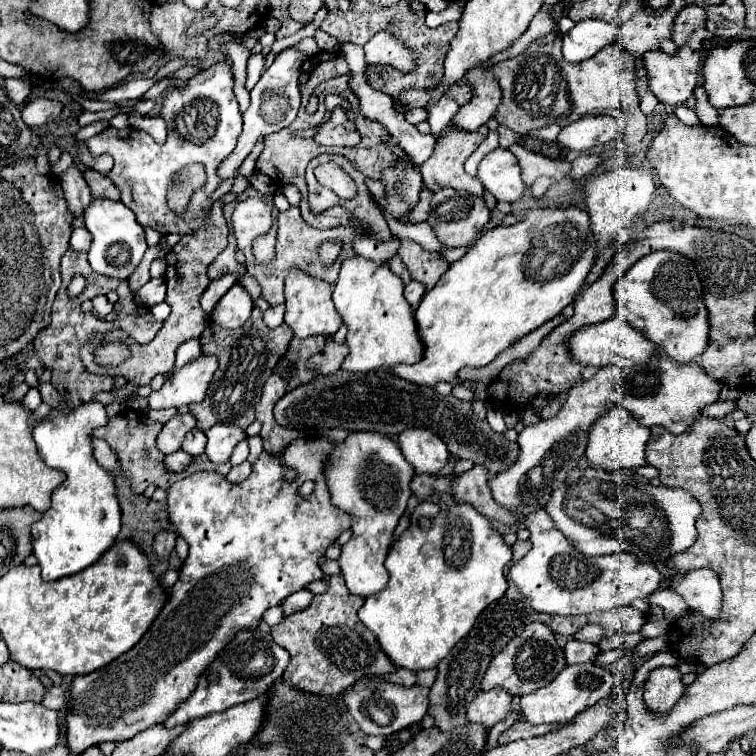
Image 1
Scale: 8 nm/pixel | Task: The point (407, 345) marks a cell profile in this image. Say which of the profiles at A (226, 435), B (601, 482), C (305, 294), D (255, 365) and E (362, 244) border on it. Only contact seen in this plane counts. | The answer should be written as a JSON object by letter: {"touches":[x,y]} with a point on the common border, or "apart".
{"A":"apart","B":"apart","C":{"touches":[335,306]},"D":"apart","E":{"touches":[371,259]}}

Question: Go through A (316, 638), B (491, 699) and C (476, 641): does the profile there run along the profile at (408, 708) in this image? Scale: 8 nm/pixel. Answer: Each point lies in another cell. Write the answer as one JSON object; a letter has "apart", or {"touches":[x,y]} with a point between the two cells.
{"A":{"touches":[358,679]},"B":"apart","C":{"touches":[428,700]}}

